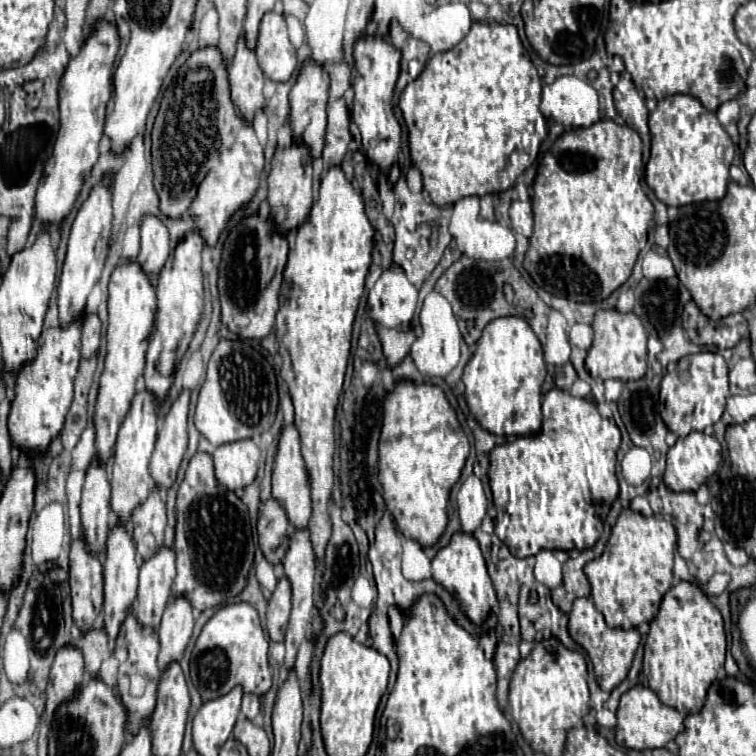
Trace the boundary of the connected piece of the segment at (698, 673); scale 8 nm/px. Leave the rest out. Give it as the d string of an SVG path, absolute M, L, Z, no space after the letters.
M680 581L676 583L662 599L658 615L650 623L650 633L644 645L644 675L648 679L648 687L658 695L658 699L670 707L674 707L680 715L698 713L704 707L706 691L716 679L716 673L724 665L726 659L726 635L720 611L710 603L710 599L702 593L696 583Z

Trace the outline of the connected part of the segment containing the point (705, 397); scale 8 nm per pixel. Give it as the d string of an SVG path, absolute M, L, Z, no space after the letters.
M718 353L686 355L678 361L676 371L666 373L660 383L662 419L666 427L678 437L686 437L692 431L710 429L724 413L728 397L728 367Z

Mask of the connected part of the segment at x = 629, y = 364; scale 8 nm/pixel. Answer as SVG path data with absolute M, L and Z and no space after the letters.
M616 309L596 311L592 329L594 329L594 343L588 349L588 357L586 357L586 369L592 377L600 377L604 381L618 379L622 383L644 377L646 373L646 329L634 313L618 313Z

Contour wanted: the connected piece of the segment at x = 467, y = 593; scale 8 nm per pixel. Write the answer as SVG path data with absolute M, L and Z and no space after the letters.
M454 533L452 541L438 551L438 555L432 561L432 577L436 583L440 583L450 595L454 595L460 601L462 613L474 623L474 625L482 625L488 617L488 613L492 611L492 607L496 605L496 593L492 587L492 581L488 577L486 571L486 563L484 557L480 553L480 545L472 535L466 533Z

